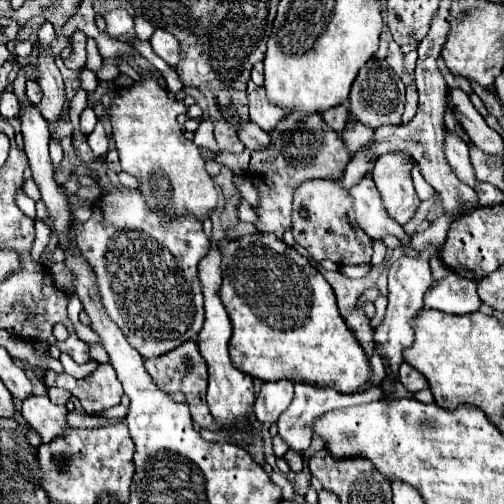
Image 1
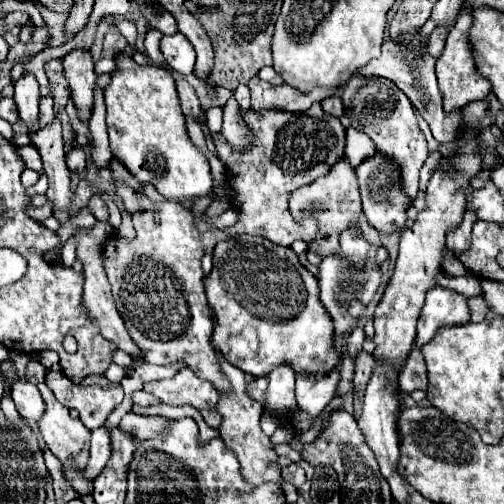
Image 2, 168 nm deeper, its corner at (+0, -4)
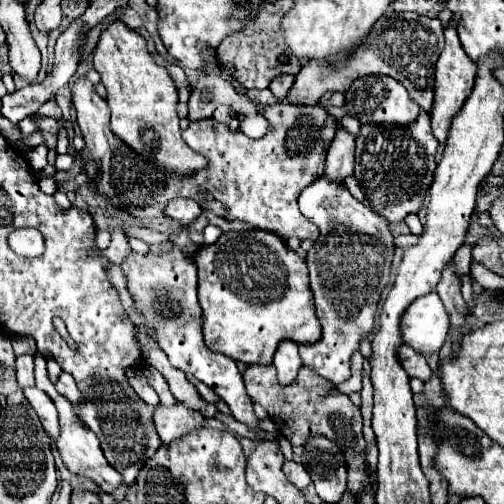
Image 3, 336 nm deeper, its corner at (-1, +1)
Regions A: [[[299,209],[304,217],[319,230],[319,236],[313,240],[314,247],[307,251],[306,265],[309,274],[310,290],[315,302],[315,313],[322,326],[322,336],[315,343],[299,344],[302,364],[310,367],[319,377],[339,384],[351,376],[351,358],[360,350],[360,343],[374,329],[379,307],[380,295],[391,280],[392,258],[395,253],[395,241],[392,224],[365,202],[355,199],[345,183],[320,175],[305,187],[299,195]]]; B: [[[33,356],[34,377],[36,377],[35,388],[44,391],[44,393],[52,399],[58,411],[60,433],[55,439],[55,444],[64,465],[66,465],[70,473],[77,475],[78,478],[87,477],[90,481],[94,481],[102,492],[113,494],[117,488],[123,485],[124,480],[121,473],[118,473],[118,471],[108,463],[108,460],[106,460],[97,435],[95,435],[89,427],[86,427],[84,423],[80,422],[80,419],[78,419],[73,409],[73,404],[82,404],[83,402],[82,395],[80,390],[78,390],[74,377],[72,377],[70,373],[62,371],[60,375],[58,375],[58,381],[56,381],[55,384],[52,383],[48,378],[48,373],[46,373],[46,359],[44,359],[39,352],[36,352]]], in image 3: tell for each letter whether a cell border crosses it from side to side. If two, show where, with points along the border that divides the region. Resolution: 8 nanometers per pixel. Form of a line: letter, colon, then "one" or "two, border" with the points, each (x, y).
A: one
B: two, border (55, 384), (55, 388), (72, 404)

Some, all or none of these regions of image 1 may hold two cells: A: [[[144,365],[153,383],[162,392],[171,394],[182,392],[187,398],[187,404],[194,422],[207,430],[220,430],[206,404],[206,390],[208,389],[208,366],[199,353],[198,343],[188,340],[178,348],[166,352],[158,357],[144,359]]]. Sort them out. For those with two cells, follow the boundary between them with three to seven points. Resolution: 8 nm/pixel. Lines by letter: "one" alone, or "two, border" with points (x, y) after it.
A: one

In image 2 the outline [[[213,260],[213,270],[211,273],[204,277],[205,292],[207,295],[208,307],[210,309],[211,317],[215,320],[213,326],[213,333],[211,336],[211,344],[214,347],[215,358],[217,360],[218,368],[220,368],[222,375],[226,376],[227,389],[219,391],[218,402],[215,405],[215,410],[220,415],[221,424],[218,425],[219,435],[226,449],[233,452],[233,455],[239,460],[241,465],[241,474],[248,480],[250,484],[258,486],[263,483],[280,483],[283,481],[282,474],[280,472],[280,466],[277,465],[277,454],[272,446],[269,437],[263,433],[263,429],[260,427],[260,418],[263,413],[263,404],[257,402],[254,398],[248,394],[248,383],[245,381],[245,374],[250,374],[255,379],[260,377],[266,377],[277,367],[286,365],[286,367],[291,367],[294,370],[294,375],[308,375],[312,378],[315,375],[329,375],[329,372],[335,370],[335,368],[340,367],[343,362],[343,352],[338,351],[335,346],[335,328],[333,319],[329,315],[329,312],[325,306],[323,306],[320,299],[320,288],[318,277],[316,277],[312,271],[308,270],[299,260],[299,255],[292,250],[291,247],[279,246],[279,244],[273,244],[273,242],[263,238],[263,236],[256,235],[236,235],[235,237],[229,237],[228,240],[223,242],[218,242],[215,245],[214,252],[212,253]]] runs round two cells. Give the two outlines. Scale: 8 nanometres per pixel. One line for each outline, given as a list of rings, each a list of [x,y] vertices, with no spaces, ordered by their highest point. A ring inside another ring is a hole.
[[[236,235],[229,237],[228,240],[218,242],[215,245],[214,252],[212,253],[213,270],[211,273],[204,277],[205,292],[207,295],[208,307],[210,309],[211,317],[215,320],[213,326],[213,333],[211,336],[211,344],[214,349],[221,351],[223,357],[233,364],[233,366],[240,368],[243,373],[250,374],[255,379],[266,377],[277,367],[286,365],[294,370],[294,375],[308,375],[312,378],[315,375],[329,375],[329,372],[340,367],[343,362],[343,352],[338,351],[335,346],[335,328],[333,319],[325,306],[323,306],[320,299],[320,288],[318,277],[312,271],[308,270],[299,260],[299,255],[292,250],[291,247],[279,246],[273,242],[263,238],[263,236],[256,235]]]
[[[214,349],[218,368],[222,375],[226,376],[227,389],[219,391],[218,402],[215,410],[220,415],[221,424],[218,425],[219,435],[226,449],[233,452],[241,465],[241,474],[250,484],[258,486],[263,483],[280,483],[283,481],[280,466],[277,465],[277,454],[269,437],[263,433],[260,427],[260,418],[263,413],[263,404],[257,402],[248,394],[248,383],[245,381],[245,373],[240,368],[229,363],[221,351]]]

